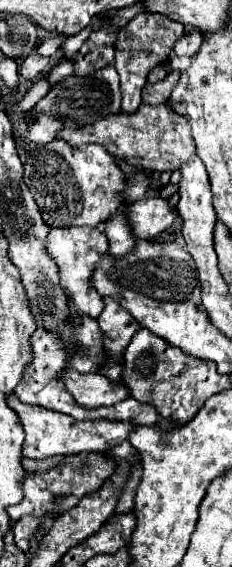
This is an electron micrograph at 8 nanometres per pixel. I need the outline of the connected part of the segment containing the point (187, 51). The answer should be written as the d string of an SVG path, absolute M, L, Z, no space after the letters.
M191 31L187 35L183 35L177 43L175 43L175 55L189 55L193 57L193 53L197 53L197 49L203 45L203 33L201 31Z

